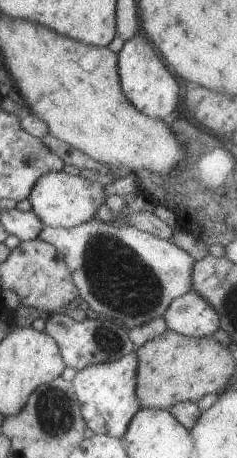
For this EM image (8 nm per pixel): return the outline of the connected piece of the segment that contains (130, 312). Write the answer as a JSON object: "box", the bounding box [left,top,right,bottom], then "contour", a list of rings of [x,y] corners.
{"box":[37,218,193,329],"contour":[[[93,218],[72,228],[45,226],[37,238],[53,244],[60,251],[71,270],[80,297],[87,301],[90,308],[101,317],[120,321],[128,329],[163,318],[175,298],[193,290],[193,257],[173,242],[137,229],[125,221],[102,222]]]}

